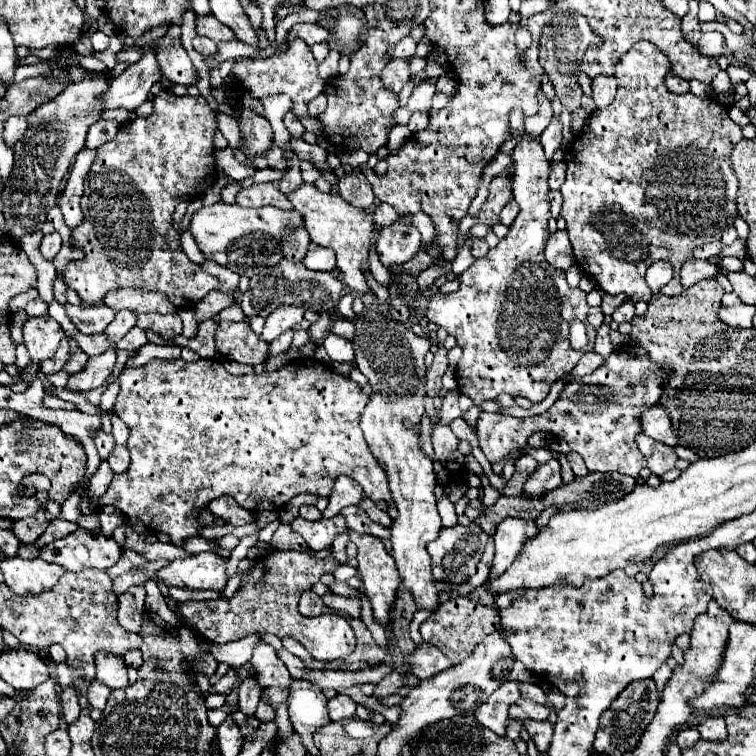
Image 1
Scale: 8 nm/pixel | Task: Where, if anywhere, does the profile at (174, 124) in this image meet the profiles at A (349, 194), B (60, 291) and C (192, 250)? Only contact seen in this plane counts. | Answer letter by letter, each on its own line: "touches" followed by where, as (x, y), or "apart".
A: apart
B: touches (64, 282)
C: touches (185, 253)

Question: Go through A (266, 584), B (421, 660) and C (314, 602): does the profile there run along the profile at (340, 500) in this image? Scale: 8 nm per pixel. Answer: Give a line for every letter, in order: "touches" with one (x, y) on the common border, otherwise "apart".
A: apart
B: apart
C: apart

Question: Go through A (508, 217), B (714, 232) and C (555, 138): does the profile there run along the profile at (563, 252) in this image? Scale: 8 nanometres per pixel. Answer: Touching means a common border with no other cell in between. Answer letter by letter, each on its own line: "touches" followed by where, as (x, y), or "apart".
A: apart
B: touches (571, 246)
C: apart

